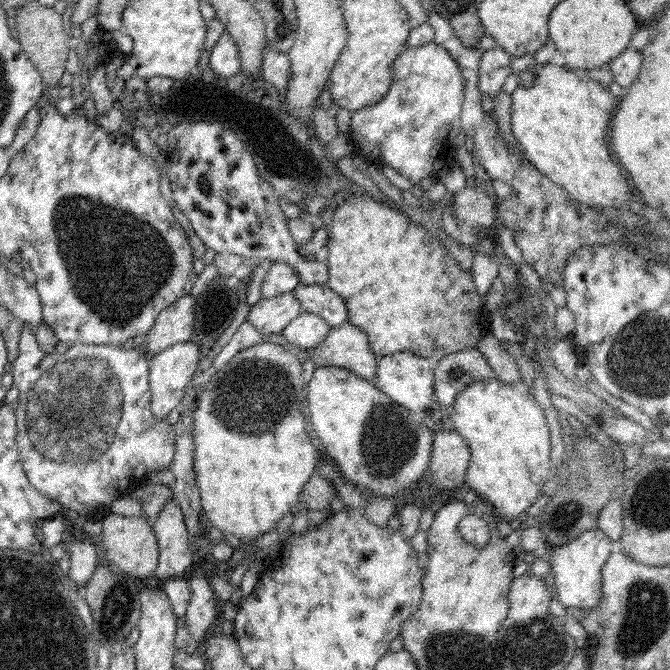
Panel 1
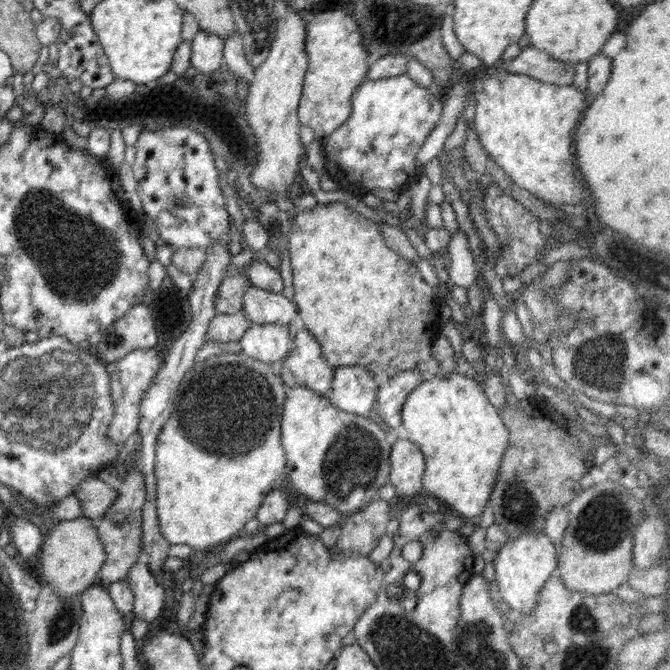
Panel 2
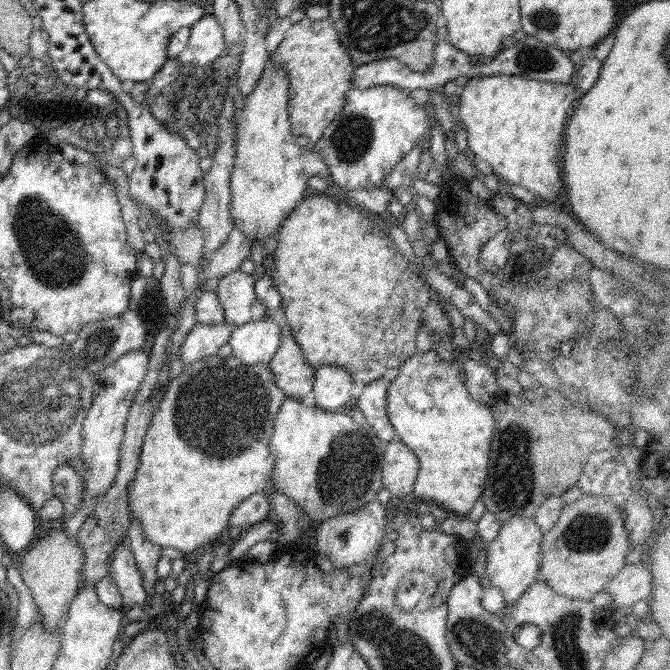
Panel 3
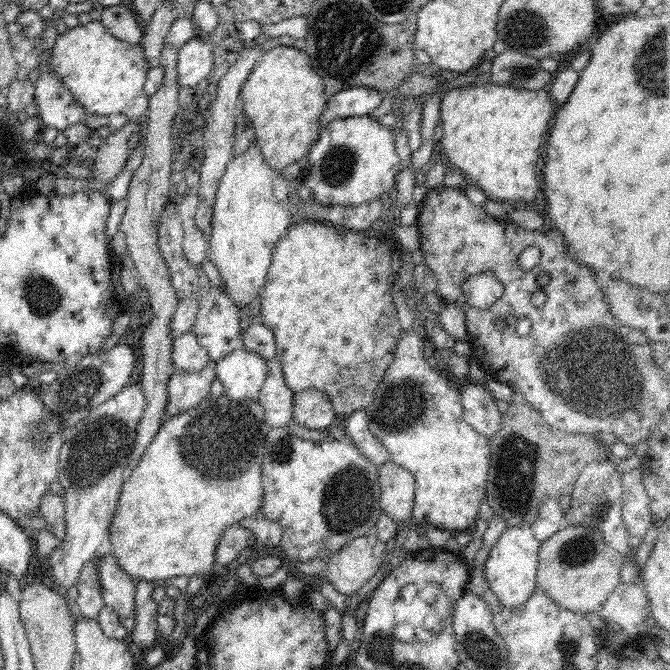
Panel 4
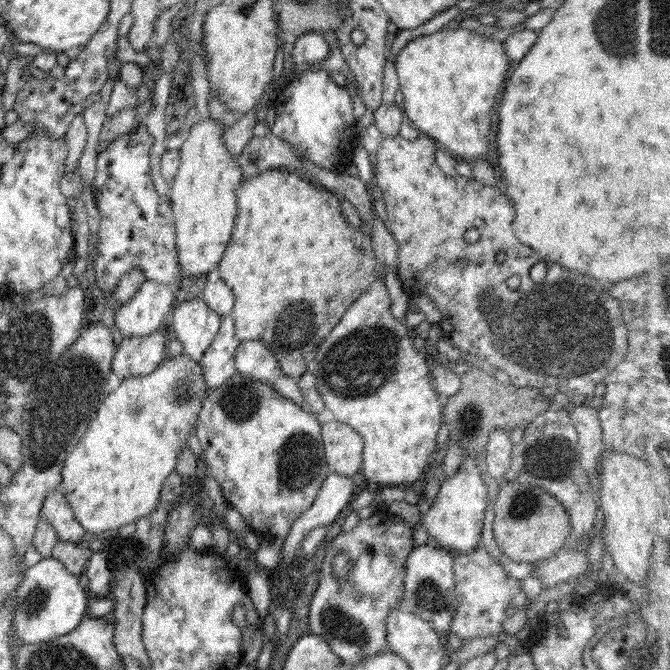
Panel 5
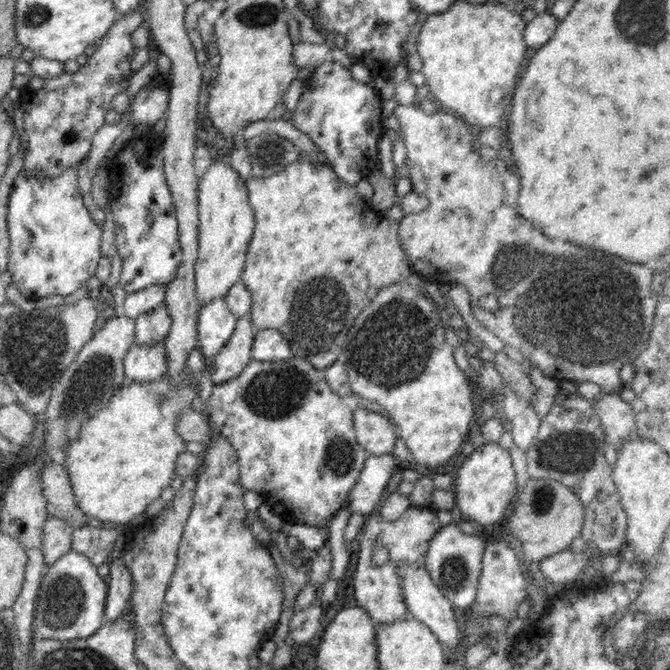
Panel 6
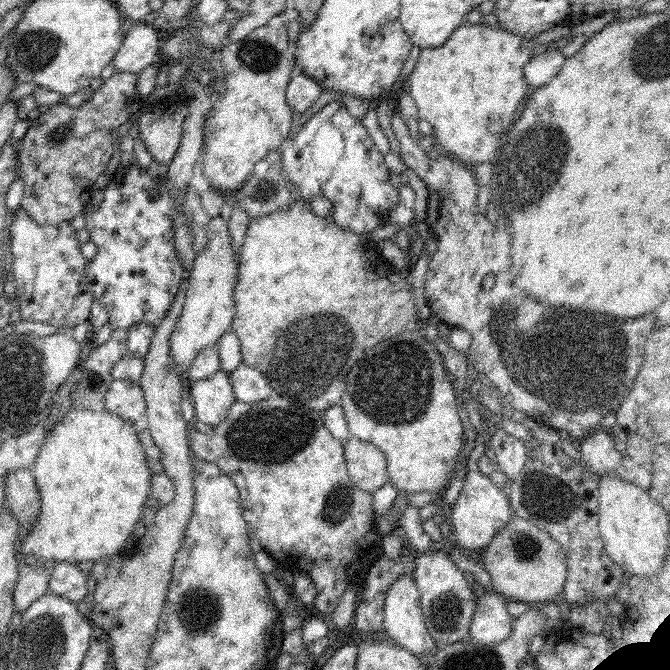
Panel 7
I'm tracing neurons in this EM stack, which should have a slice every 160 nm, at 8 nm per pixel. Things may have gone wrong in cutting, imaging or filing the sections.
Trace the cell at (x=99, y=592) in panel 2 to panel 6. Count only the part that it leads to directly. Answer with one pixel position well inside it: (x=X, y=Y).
(x=72, y=601)

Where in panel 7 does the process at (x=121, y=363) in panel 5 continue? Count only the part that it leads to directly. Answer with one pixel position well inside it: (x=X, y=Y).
(x=126, y=400)

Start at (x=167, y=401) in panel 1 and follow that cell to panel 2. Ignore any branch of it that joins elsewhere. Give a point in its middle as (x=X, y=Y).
(x=131, y=377)

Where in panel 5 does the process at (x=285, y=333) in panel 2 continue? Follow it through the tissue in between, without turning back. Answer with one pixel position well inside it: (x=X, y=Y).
(x=196, y=325)

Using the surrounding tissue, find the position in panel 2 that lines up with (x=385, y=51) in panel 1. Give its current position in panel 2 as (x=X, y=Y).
(x=361, y=72)

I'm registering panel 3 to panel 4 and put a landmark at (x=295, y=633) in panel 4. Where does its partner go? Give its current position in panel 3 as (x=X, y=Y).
(x=283, y=607)

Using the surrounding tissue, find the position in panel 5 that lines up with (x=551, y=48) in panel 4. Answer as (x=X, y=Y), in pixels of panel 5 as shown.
(x=521, y=5)

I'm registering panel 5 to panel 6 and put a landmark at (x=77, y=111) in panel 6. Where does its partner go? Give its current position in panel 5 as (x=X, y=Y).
(x=55, y=106)

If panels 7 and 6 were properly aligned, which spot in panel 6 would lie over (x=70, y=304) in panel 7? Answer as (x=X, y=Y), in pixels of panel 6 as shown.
(x=68, y=282)

